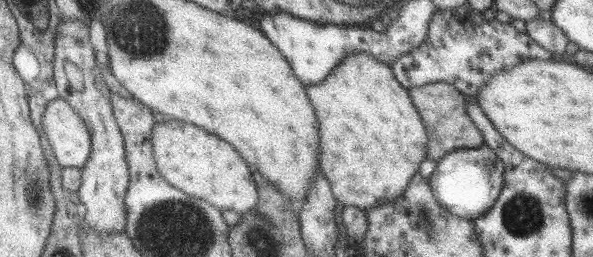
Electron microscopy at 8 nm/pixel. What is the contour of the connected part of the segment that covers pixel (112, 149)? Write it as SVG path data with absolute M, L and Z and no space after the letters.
M63 16L56 40L54 61L56 86L60 97L67 100L85 120L93 138L91 157L82 169L82 186L77 195L87 209L85 214L87 225L102 234L108 234L114 231L126 231L128 220L126 197L132 176L125 138L111 103L114 93L107 87L101 68L97 68L95 55L97 53L91 43L89 25L84 21Z

